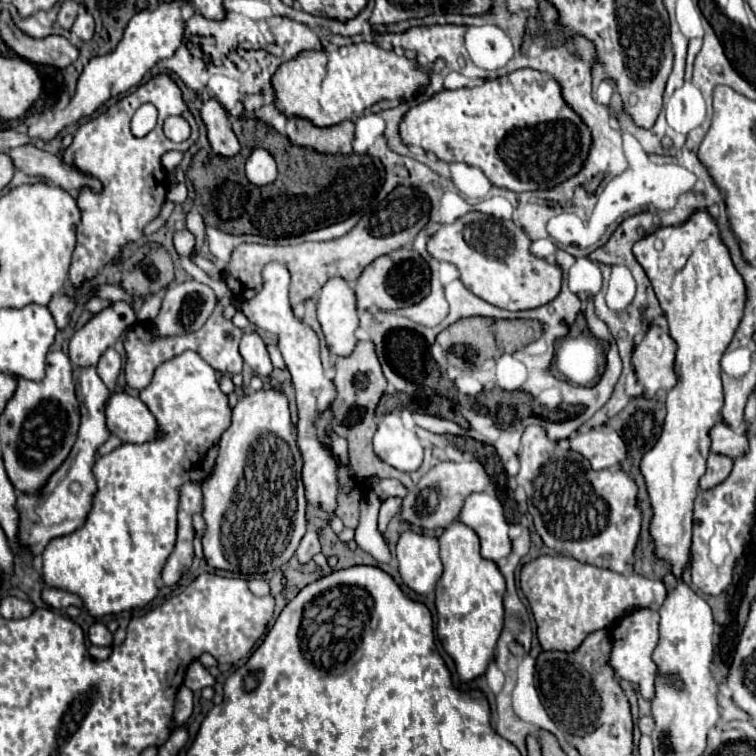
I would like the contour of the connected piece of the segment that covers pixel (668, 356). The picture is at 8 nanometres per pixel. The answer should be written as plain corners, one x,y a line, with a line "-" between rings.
653,324
641,344
635,348
631,364
635,368
637,382
643,386
645,398
653,398
665,384
667,390
675,386
675,350
675,340
669,336
665,326
659,324

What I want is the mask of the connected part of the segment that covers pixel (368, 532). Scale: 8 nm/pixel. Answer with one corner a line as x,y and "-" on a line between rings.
373,492
367,494
367,498
361,502
361,520
355,530
355,542
357,546
371,554
377,562
391,562
391,552
387,548
387,542
377,530
377,514
379,514
381,502

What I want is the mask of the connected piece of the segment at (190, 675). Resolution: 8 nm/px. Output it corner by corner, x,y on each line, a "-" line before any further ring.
195,660
191,662
191,666
187,668
187,674
185,674
185,682
183,682
189,690
197,692
197,690
203,690
205,686
213,686
215,684
215,678
205,670
205,666

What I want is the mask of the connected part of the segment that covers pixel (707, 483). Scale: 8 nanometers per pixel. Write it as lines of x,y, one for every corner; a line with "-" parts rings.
709,454
709,458
707,458
707,472
699,480
699,488
701,490
715,488
717,484
721,484
729,476
731,468
733,468
733,460
731,458
723,458
721,454

